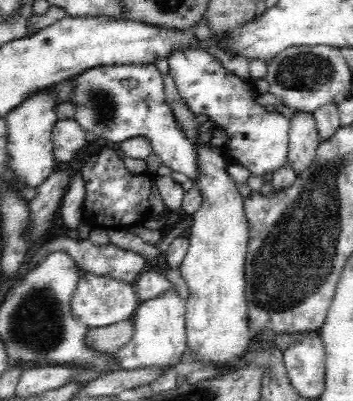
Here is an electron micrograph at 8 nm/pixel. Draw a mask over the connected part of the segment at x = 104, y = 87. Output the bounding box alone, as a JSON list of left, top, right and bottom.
[70,65,198,182]

